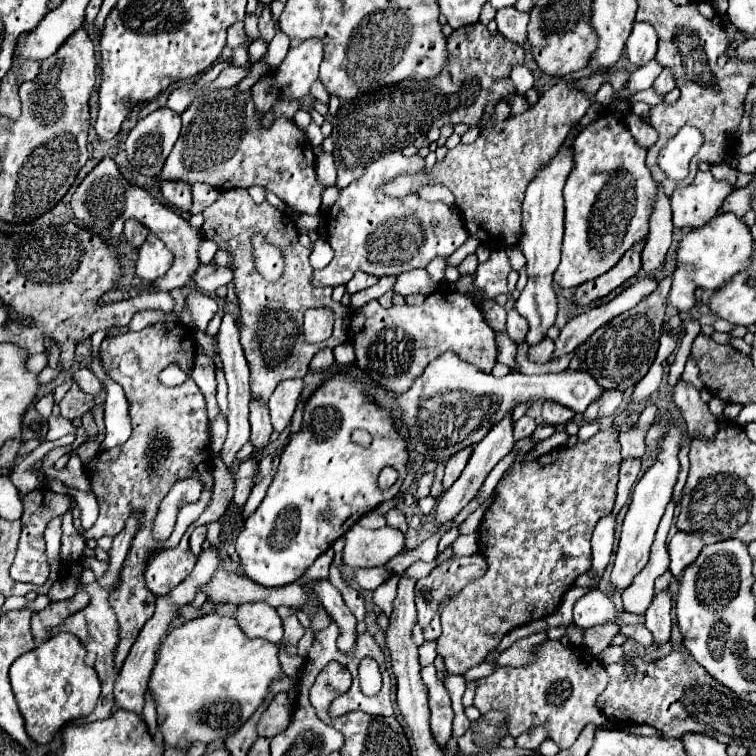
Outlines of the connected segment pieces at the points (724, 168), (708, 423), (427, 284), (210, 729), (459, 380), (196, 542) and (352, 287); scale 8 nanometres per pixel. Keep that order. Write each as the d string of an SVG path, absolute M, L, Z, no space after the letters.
M722 162L710 165L710 167L712 167L710 169L711 173L717 180L726 180L732 185L736 183L737 172L729 164Z
M678 379L674 387L674 403L686 419L690 437L712 437L716 433L718 419L710 413L708 405L702 403L698 389L692 383Z
M412 269L412 271L406 271L404 275L398 275L394 293L400 293L404 297L412 295L412 293L424 293L424 295L428 295L434 289L436 289L436 283L428 275L426 269Z
M208 613L168 633L148 681L156 699L164 743L186 749L194 741L210 743L242 727L270 693L270 685L284 677L278 661L280 647L264 639L250 639L230 615Z
M444 353L440 359L434 359L434 363L406 393L398 397L398 405L404 411L402 421L410 431L410 447L414 447L420 455L430 453L446 461L454 453L480 443L488 431L520 403L554 401L572 409L574 413L584 413L590 403L602 397L602 393L604 389L588 371L566 369L546 375L522 375L512 371L506 377L496 379L494 375L482 373L470 363L460 361L456 355Z
M201 525L197 527L190 536L189 540L190 549L193 552L193 554L197 557L202 551L202 543L205 540L206 534L207 534L206 525Z
M360 271L360 273L356 273L356 275L346 283L346 291L352 295L352 293L358 293L358 291L362 291L362 289L372 287L376 281L378 281L376 275L366 275L364 271Z

